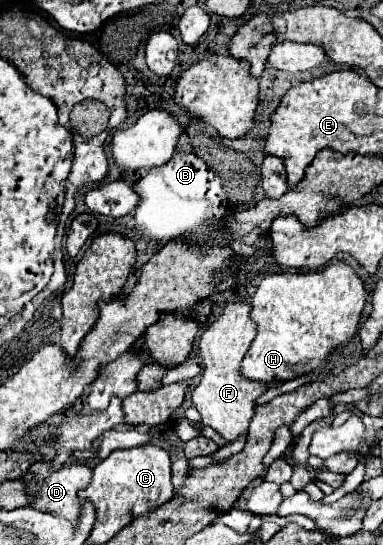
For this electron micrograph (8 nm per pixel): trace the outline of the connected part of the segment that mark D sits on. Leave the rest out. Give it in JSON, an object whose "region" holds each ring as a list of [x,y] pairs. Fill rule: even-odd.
{"region":[[[34,463],[28,473],[24,475],[24,483],[28,485],[30,493],[34,493],[34,503],[32,507],[36,507],[38,511],[44,513],[54,513],[58,517],[76,521],[78,513],[80,513],[80,501],[78,501],[78,491],[84,489],[92,479],[92,471],[86,465],[66,465],[62,469],[54,469],[48,463]]]}

